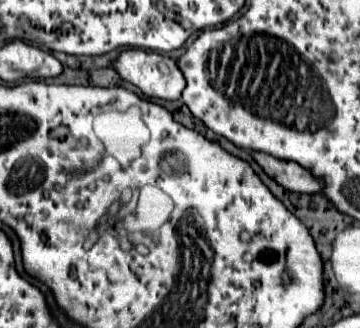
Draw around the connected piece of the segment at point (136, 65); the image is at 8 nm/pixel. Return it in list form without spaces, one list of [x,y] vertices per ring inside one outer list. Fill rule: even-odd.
[[[124,50],[112,62],[124,82],[134,84],[148,98],[178,100],[186,80],[176,62],[164,54],[148,50]]]

